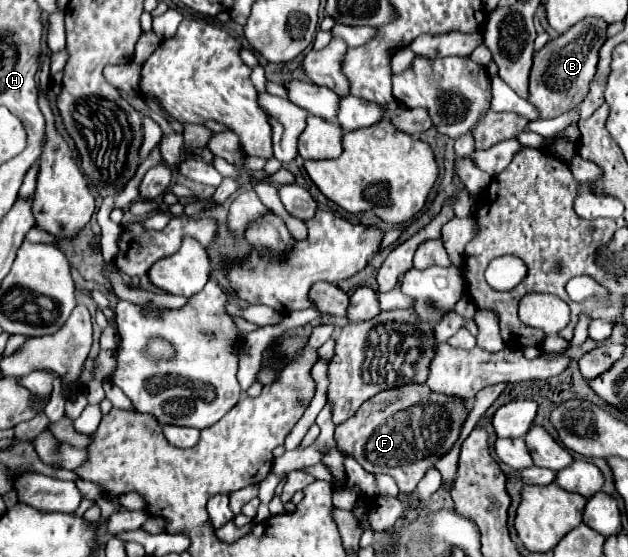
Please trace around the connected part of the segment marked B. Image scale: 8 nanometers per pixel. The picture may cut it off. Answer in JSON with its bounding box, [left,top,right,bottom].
[527,17,607,119]

